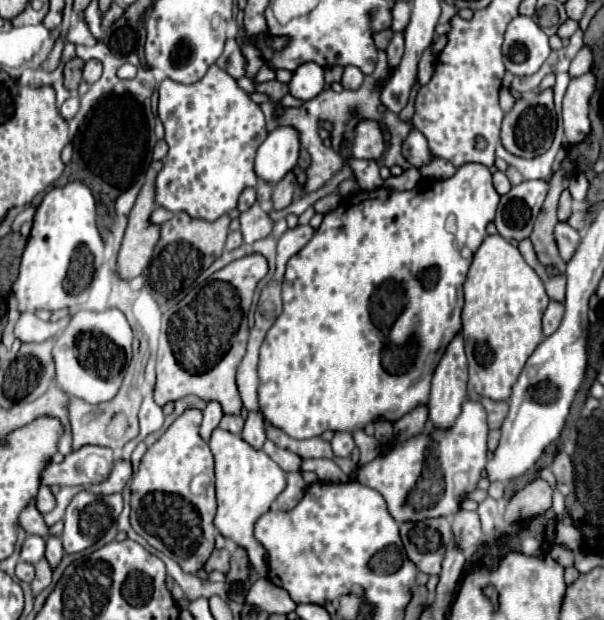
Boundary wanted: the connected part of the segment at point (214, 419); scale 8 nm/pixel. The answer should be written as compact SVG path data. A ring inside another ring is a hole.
M208 402L208 406L204 408L204 420L202 420L202 426L200 426L200 436L208 442L210 440L210 434L212 430L220 424L220 418L222 418L222 408L218 402Z

